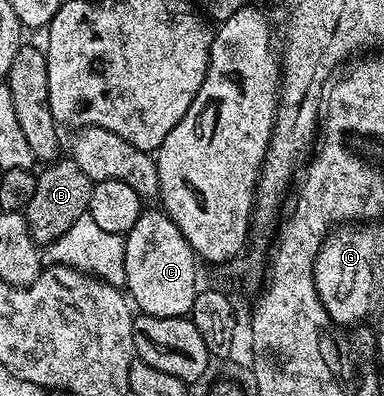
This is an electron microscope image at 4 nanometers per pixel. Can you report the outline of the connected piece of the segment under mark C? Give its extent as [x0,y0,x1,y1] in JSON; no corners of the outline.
[125,209,198,318]

